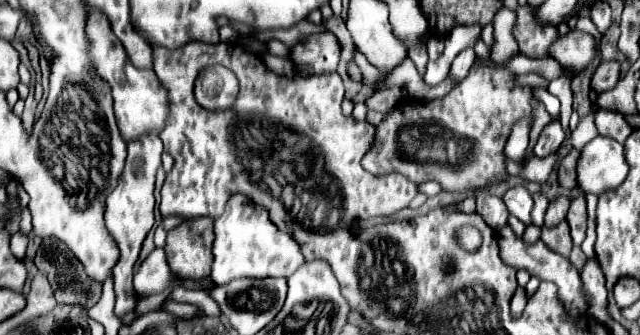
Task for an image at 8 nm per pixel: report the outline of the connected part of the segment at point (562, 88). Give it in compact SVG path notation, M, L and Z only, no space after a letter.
M563 67L563 75L555 81L549 83L547 91L551 95L555 95L559 101L561 101L561 115L559 115L559 121L563 125L563 129L569 133L569 115L573 111L573 97L571 97L571 89L569 89L569 81L571 81L571 75L573 75L573 69L571 67Z

